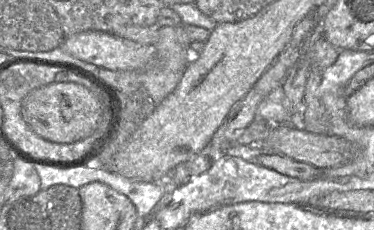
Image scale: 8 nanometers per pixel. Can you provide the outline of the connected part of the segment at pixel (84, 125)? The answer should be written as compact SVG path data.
M50 83L31 91L22 101L22 116L40 137L55 143L73 143L88 137L100 124L102 105L90 90L76 83Z

